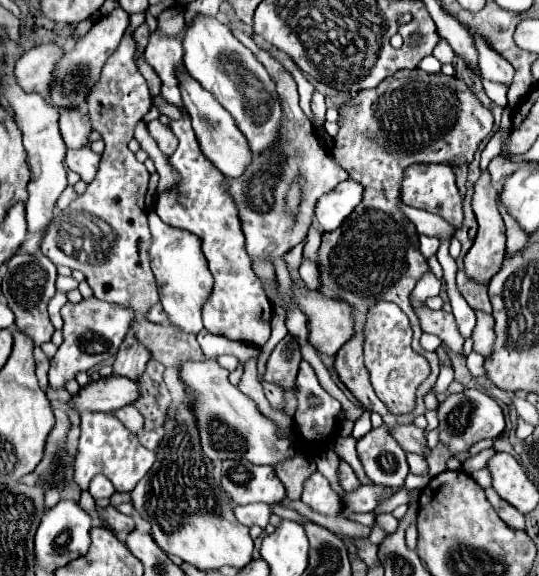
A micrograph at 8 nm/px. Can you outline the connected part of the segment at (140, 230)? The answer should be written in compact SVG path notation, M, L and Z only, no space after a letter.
M125 35L115 53L107 59L93 93L87 97L91 125L105 141L97 177L69 209L55 215L53 225L49 225L49 233L41 243L41 253L55 265L81 271L97 299L129 307L141 315L147 315L149 309L159 303L159 289L151 271L151 233L143 203L149 171L135 159L135 153L129 151L127 143L133 139L135 125L147 115L151 105L153 97L147 81L135 65L135 41Z

